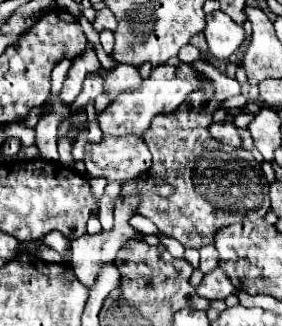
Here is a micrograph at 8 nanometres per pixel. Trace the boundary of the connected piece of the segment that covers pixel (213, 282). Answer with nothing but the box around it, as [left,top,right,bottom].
[196,267,236,299]

